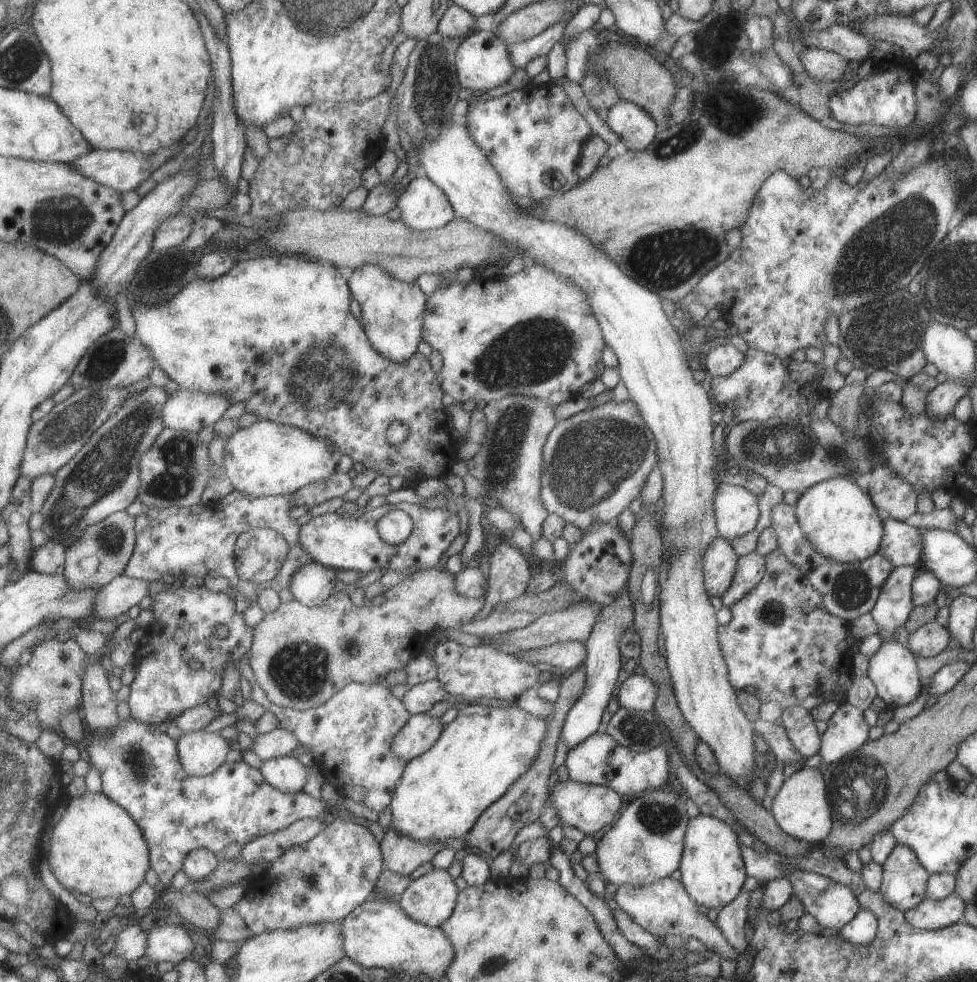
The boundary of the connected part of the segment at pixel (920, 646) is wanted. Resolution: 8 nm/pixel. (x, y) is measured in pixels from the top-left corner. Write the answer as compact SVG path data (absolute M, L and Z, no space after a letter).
M935 620L921 625L915 632L908 634L906 647L914 656L935 656L947 648L950 632Z

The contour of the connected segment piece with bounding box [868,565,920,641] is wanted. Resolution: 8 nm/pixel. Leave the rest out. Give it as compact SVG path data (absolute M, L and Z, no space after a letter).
M913 565L893 567L881 585L877 600L868 613L877 624L883 641L894 639L896 629L904 624L914 607L910 584L919 569Z

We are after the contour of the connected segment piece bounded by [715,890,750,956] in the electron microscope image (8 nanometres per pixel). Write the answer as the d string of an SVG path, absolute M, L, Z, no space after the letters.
M748 892L739 894L725 906L719 908L716 913L715 924L727 939L727 942L743 956L749 956L749 942L745 939L744 925L746 920L746 908L748 905Z

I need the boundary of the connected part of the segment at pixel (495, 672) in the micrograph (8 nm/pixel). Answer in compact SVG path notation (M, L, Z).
M453 640L441 641L434 654L434 661L438 666L438 679L445 685L451 695L470 697L486 697L489 699L516 700L525 694L529 688L537 688L539 670L534 664L513 654L505 654L491 645L467 647Z

